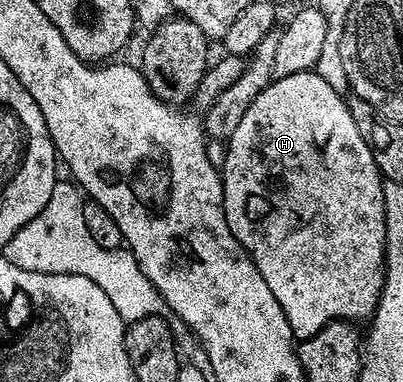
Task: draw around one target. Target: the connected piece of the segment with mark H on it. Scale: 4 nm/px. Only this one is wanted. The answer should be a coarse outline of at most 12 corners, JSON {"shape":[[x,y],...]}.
{"shape":[[275,78],[225,220],[296,339],[370,319],[383,183],[344,95]]}

